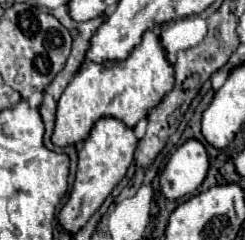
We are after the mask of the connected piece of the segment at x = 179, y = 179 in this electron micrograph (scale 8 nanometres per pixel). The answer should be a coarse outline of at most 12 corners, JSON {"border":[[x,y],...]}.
{"border":[[198,139],[180,145],[160,175],[166,199],[194,193],[210,169]]}

